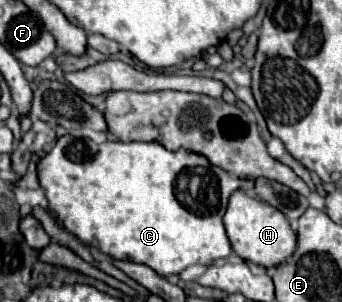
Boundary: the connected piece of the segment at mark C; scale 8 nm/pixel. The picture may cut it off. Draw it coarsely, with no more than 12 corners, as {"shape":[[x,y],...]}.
{"shape":[[71,134],[39,160],[69,234],[159,276],[233,252],[241,180]]}

